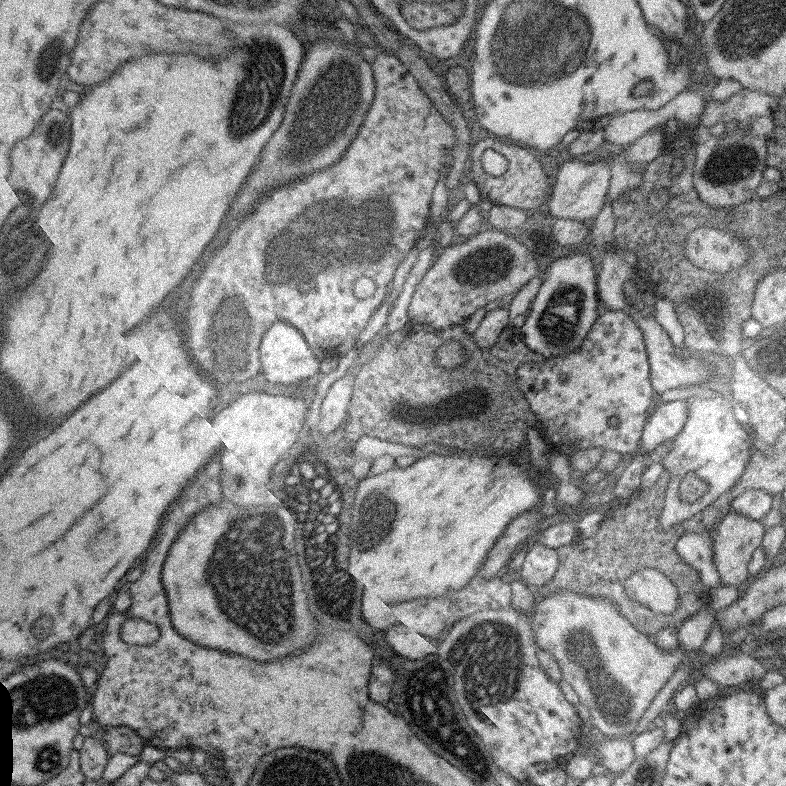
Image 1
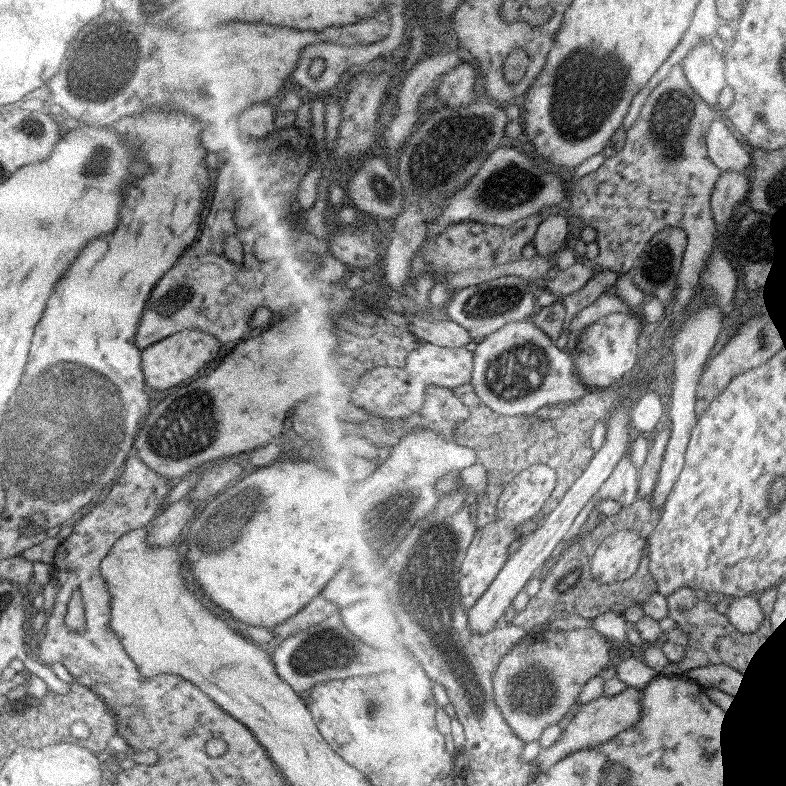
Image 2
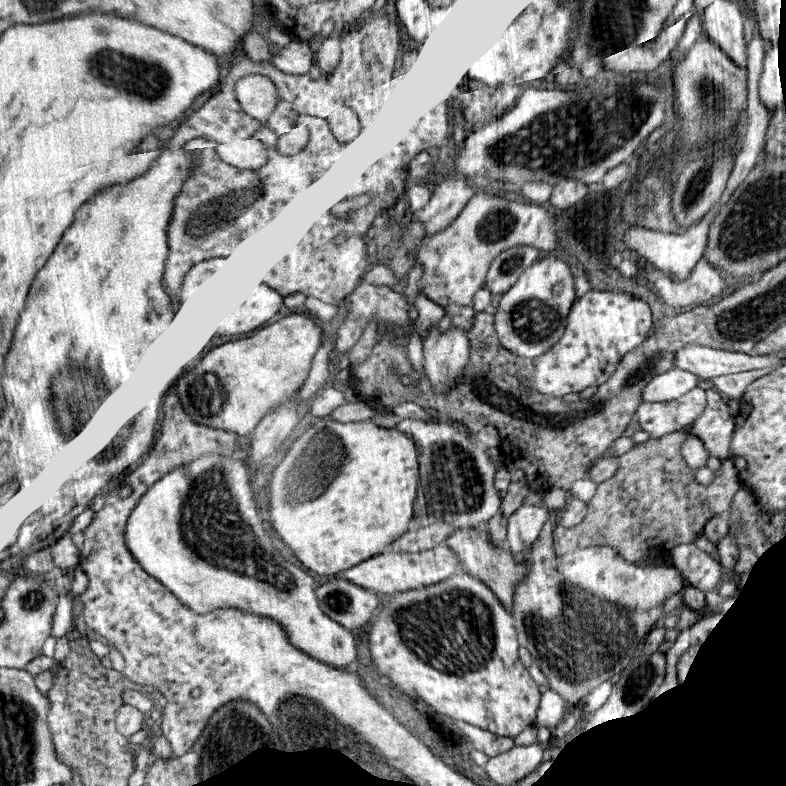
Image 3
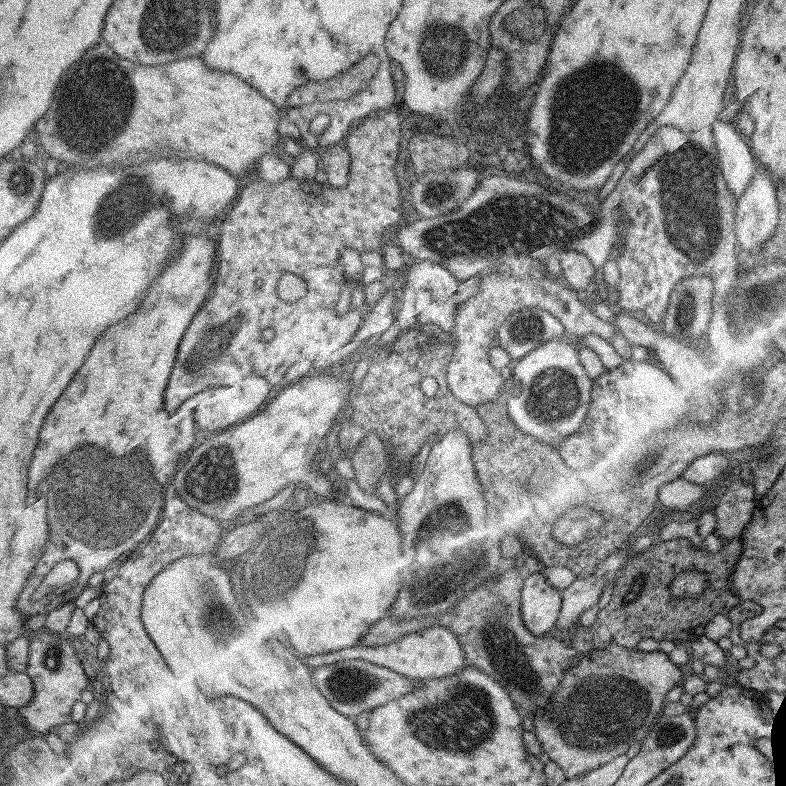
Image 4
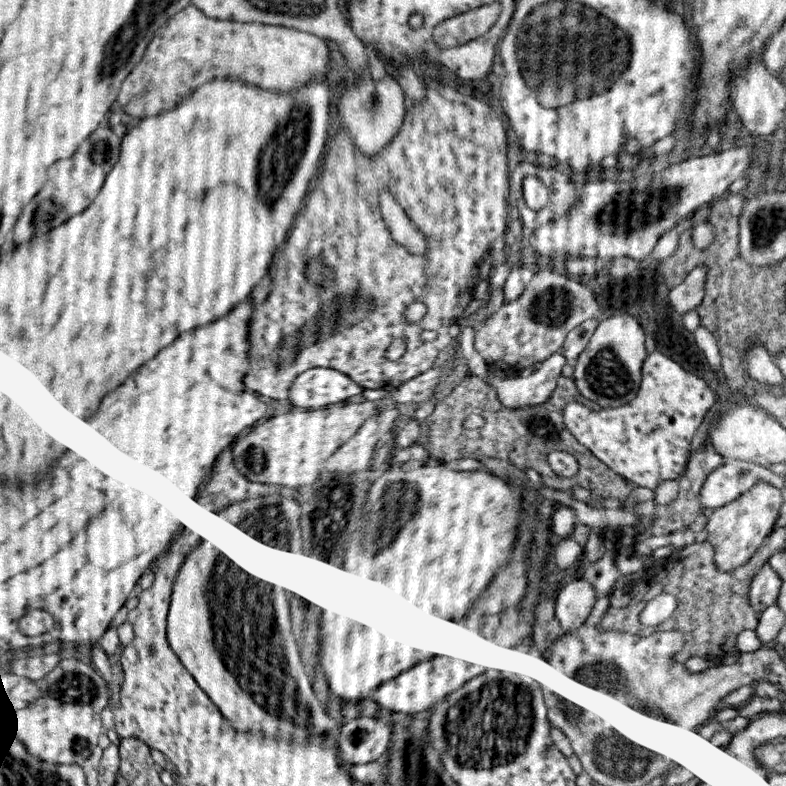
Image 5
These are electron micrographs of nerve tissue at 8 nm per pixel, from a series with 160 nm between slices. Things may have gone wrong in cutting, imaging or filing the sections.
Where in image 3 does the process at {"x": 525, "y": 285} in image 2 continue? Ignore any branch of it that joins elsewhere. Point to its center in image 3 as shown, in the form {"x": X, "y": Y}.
{"x": 508, "y": 266}

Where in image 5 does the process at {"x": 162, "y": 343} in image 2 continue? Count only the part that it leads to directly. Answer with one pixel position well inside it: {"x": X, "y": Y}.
{"x": 321, "y": 386}

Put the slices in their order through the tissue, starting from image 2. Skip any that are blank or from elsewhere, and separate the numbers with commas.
2, 4, 3, 5, 1

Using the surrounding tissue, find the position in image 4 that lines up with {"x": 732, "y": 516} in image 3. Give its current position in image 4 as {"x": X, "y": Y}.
{"x": 741, "y": 608}

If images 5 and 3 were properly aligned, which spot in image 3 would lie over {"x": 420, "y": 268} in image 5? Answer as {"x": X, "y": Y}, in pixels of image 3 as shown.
{"x": 338, "y": 143}

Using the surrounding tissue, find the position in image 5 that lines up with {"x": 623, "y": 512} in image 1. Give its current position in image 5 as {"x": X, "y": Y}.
{"x": 661, "y": 567}

